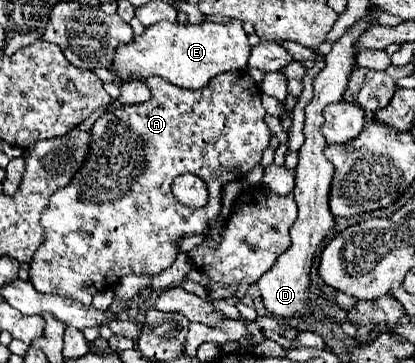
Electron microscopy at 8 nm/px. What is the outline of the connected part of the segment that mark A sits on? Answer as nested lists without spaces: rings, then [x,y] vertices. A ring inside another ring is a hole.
[[[243,70],[243,72],[223,72],[219,76],[215,76],[205,88],[201,90],[185,90],[185,88],[179,88],[179,86],[173,86],[169,84],[167,80],[163,78],[147,78],[145,80],[149,90],[151,90],[151,100],[149,102],[143,102],[143,104],[133,104],[133,106],[121,106],[121,108],[111,108],[109,112],[105,112],[91,128],[91,134],[93,134],[93,142],[91,142],[91,150],[89,150],[89,156],[87,156],[87,162],[83,164],[83,168],[79,170],[79,174],[75,174],[75,178],[71,180],[69,186],[57,190],[51,198],[49,198],[49,206],[47,210],[43,212],[41,216],[41,226],[45,228],[45,244],[33,254],[33,260],[29,264],[29,282],[35,286],[37,292],[41,294],[57,294],[57,296],[63,296],[63,298],[71,298],[71,300],[79,300],[83,304],[91,304],[93,296],[97,292],[103,292],[103,290],[111,290],[113,284],[127,276],[127,274],[147,274],[147,276],[155,276],[163,270],[167,270],[179,250],[177,250],[177,240],[187,236],[187,234],[201,234],[207,226],[209,220],[217,218],[219,216],[219,210],[221,210],[221,190],[227,182],[231,180],[241,180],[247,176],[247,172],[261,160],[261,154],[263,150],[269,146],[269,140],[271,140],[271,130],[267,128],[263,116],[265,116],[265,108],[261,106],[261,92],[259,92],[259,86],[251,80],[251,76]],[[181,174],[197,174],[199,178],[203,178],[203,182],[207,184],[207,192],[209,192],[209,198],[207,198],[207,206],[203,208],[187,208],[183,204],[177,202],[177,198],[173,196],[171,192],[171,184],[177,176]]]

